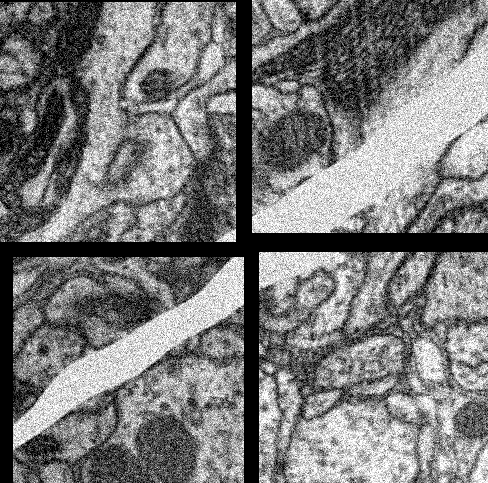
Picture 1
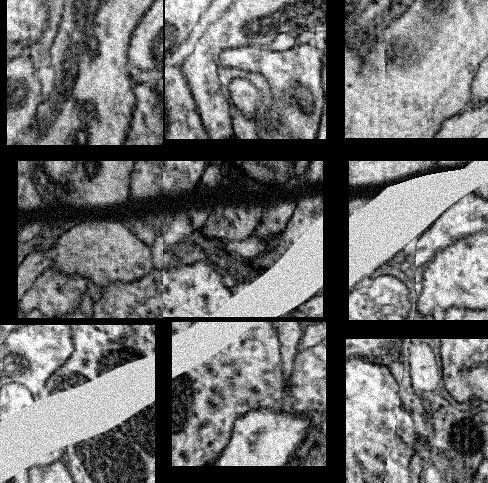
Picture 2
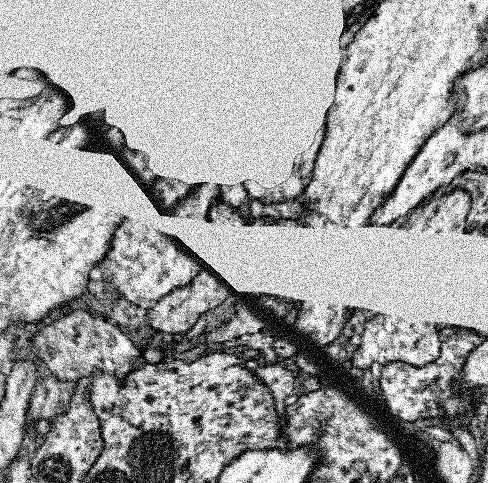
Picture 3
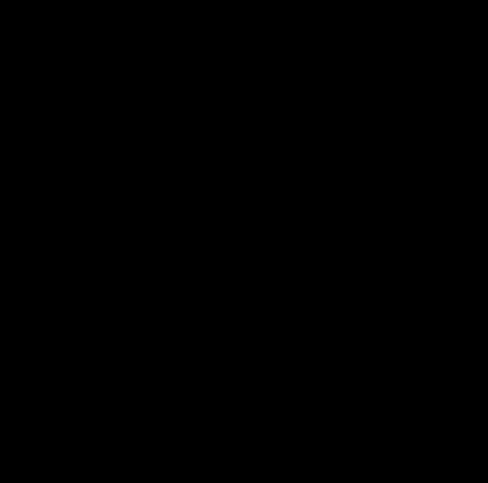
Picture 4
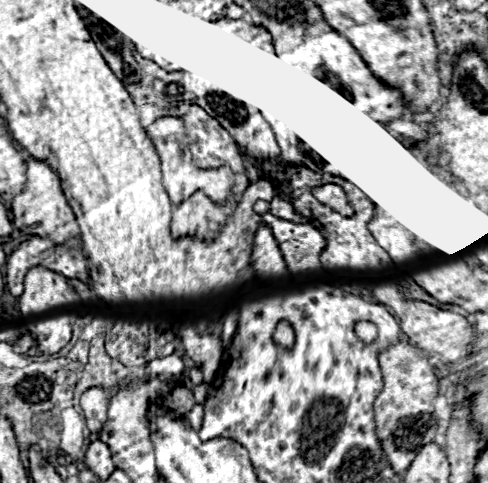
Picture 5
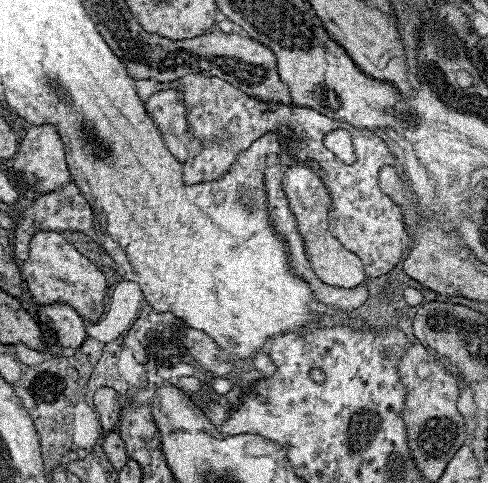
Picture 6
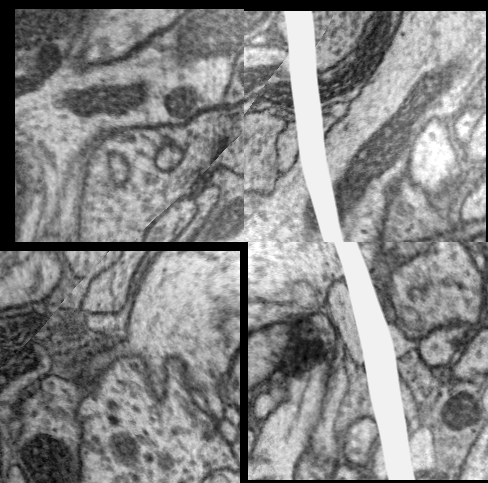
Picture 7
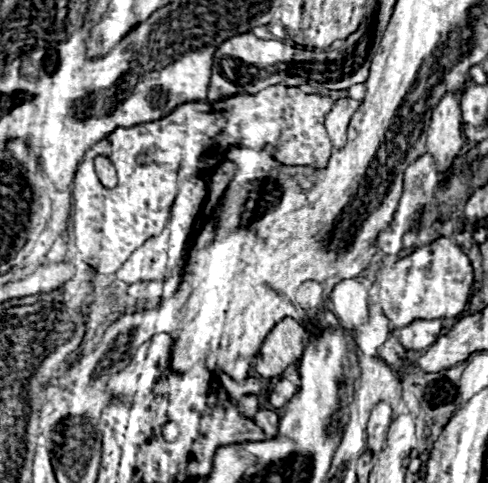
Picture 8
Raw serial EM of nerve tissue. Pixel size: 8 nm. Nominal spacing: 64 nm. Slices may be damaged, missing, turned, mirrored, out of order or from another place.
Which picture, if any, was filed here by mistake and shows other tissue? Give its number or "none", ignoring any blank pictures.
none

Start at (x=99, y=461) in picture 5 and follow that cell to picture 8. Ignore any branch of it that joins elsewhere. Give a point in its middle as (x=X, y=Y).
(x=362, y=466)

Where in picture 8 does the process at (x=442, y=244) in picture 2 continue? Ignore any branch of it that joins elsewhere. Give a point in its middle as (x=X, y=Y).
(x=443, y=141)

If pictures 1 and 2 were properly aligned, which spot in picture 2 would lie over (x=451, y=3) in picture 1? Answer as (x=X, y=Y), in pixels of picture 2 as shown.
(x=459, y=31)

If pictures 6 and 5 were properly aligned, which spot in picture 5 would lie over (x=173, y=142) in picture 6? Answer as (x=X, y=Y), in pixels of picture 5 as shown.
(x=166, y=172)

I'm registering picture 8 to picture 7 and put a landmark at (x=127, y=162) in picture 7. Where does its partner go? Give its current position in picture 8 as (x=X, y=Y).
(x=110, y=168)

